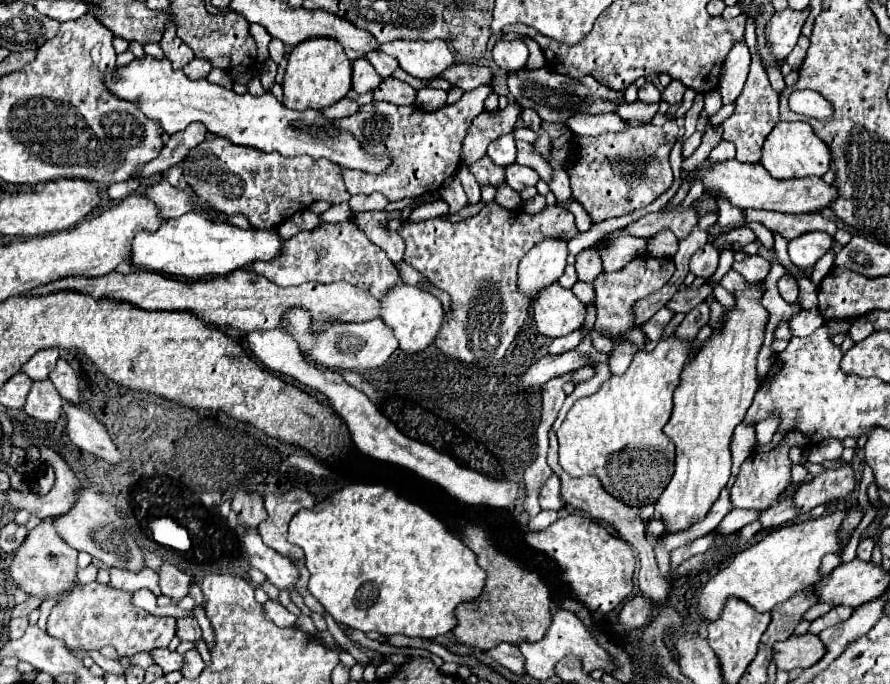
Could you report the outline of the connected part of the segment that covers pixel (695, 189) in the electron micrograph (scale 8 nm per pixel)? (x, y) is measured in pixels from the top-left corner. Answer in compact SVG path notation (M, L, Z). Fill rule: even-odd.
M696 179L688 192L686 198L681 203L683 207L691 207L693 202L704 193L704 186L699 179Z

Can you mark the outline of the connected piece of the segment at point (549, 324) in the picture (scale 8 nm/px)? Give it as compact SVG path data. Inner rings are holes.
M557 281L545 285L533 297L535 327L545 337L561 337L583 325L585 307L571 289L563 289Z

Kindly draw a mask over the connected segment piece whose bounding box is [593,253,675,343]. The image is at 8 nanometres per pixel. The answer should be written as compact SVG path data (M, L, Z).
M643 253L639 257L635 257L633 261L629 261L623 269L613 271L613 273L601 273L593 285L595 285L595 293L597 293L597 321L595 321L595 329L603 335L609 337L611 341L619 343L619 333L633 329L631 321L631 305L633 301L661 289L661 285L665 285L665 281L671 279L671 275L675 273L675 263L669 257L651 257L649 253Z

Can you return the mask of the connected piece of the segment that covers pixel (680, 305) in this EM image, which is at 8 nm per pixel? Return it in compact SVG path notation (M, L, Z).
M705 283L705 285L701 285L699 289L695 289L695 287L683 287L683 289L679 289L673 297L671 297L671 301L667 303L667 307L673 311L673 313L687 313L689 309L693 309L695 305L699 305L701 301L705 301L711 293L713 293L713 289L717 287L719 283Z

